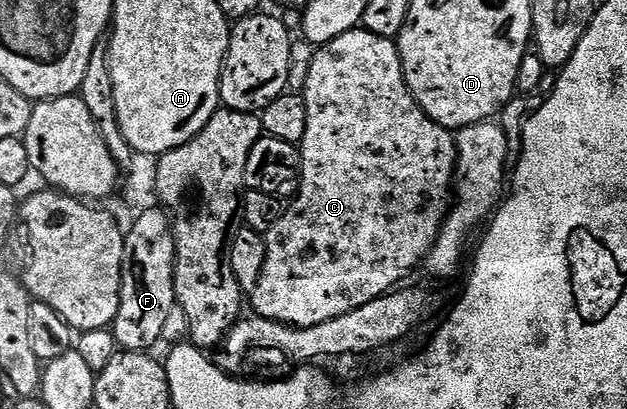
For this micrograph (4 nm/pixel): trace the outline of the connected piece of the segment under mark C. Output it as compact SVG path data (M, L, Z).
M357 29L347 31L330 43L325 43L312 59L308 67L308 76L304 79L302 94L308 109L306 137L300 148L300 190L287 204L284 215L266 233L266 259L256 287L250 291L250 307L261 319L273 319L275 323L284 323L288 327L313 327L322 325L322 321L334 321L354 309L362 309L370 301L399 288L404 279L419 263L425 262L444 226L450 210L450 192L454 187L456 174L456 141L453 132L438 125L416 104L411 88L404 79L404 69L400 60L400 48L386 37Z

